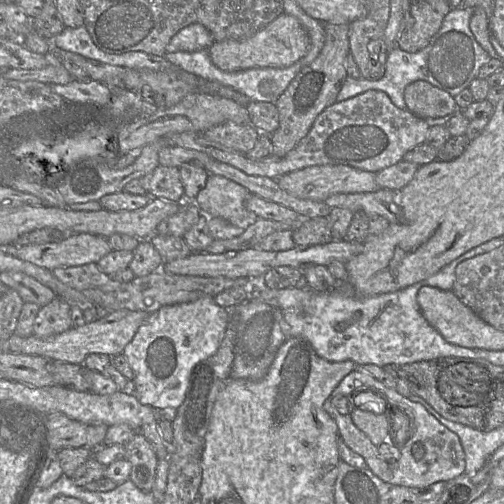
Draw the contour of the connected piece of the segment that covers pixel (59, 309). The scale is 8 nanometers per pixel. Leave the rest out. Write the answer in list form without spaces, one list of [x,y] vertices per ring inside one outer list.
[[[59,297],[40,307],[33,323],[33,334],[37,337],[48,337],[70,329],[70,307],[67,301]]]

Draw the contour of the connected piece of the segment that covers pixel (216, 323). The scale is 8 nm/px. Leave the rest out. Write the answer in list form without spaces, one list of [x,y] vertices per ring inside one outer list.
[[[205,296],[193,302],[161,307],[149,314],[125,346],[122,354],[134,372],[129,390],[140,403],[160,409],[177,409],[183,403],[193,368],[217,352],[229,324],[230,310],[219,306],[214,298]]]

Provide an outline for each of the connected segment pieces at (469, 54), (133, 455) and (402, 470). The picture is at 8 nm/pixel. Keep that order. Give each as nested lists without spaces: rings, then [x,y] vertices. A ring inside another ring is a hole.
[[[479,7],[452,8],[444,17],[438,32],[424,48],[417,52],[409,53],[398,47],[391,48],[386,59],[385,73],[381,79],[372,81],[362,77],[355,79],[347,76],[336,97],[336,102],[374,90],[384,92],[396,107],[406,110],[404,89],[408,84],[417,80],[426,81],[455,97],[469,87],[472,80],[478,77],[480,68],[491,59],[469,28],[475,8]]]
[[[136,431],[134,437],[124,445],[126,457],[131,463],[131,480],[143,492],[153,492],[158,457],[147,439]]]
[[[383,383],[382,389],[385,390],[384,394],[379,396],[385,401],[384,410],[395,413],[397,422],[407,419],[410,420],[409,422],[414,422],[414,425],[413,429],[408,428],[409,423],[404,422],[406,437],[409,438],[410,435],[410,438],[403,441],[403,445],[399,447],[399,457],[394,459],[394,462],[386,462],[385,460],[385,466],[381,462],[379,470],[382,473],[379,473],[376,469],[374,471],[370,465],[368,469],[386,483],[417,488],[424,488],[440,481],[447,482],[462,475],[465,471],[465,453],[459,437],[431,415],[422,404],[409,400],[399,394],[396,389],[392,389]],[[385,392],[394,396],[398,401],[389,400],[385,396]],[[388,404],[393,405],[394,408],[405,415],[396,413]]]

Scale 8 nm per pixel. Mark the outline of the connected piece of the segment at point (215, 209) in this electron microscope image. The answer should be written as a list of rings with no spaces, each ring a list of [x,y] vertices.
[[[210,174],[194,202],[207,216],[220,217],[238,227],[246,227],[252,218],[245,202],[249,191],[220,175]]]

